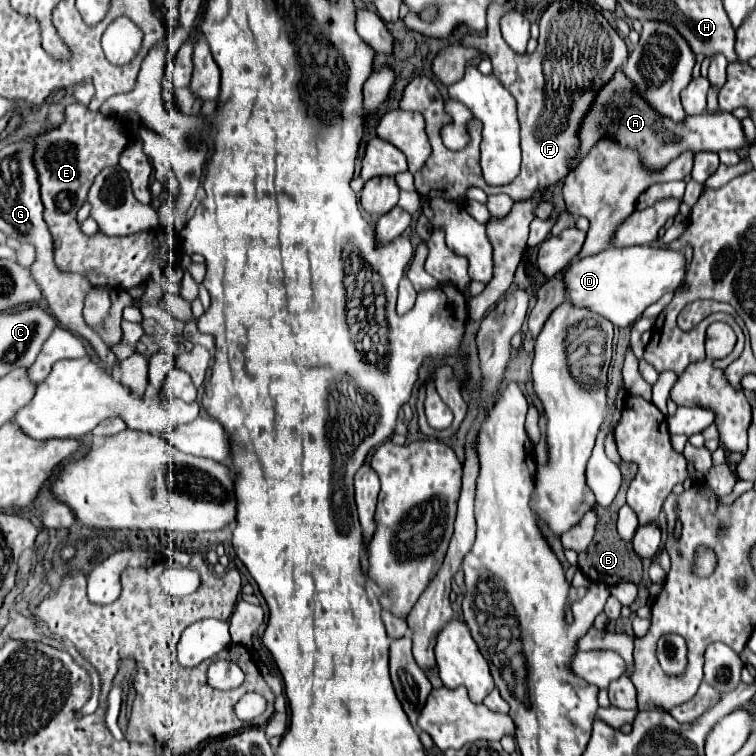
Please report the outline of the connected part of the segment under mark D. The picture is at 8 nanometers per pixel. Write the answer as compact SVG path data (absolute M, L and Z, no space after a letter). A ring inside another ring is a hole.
M626 246L608 248L596 256L574 260L566 268L568 300L574 306L586 306L592 312L608 318L618 328L630 328L642 312L658 302L666 292L674 292L686 276L684 252L654 246Z

